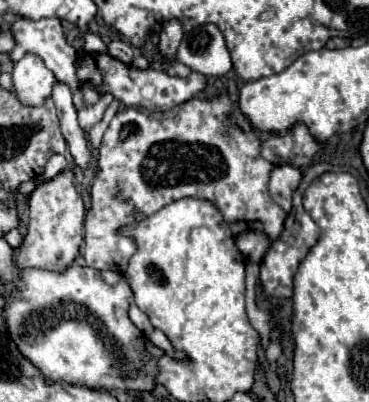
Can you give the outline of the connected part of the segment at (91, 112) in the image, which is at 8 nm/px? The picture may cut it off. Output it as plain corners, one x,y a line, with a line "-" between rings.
102,95
102,97
98,99
98,103
96,103
96,105
80,109
80,111
78,111
80,127
88,133
88,131
92,129
92,125
96,125
96,123
100,123
100,121
102,121
102,115
104,115
104,111
108,109
108,105
110,105
112,101
114,101
114,97
112,97
112,95

